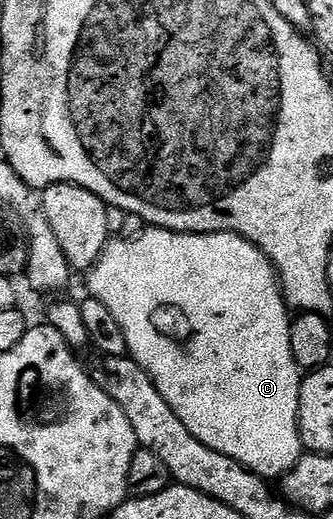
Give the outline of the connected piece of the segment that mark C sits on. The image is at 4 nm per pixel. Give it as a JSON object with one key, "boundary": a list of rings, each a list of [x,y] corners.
{"boundary":[[[147,229],[144,235],[136,239],[116,238],[108,242],[107,248],[101,253],[101,257],[90,268],[87,279],[87,287],[90,298],[101,301],[113,317],[117,317],[117,325],[121,325],[121,333],[125,333],[125,345],[127,355],[149,373],[153,385],[169,401],[169,409],[181,417],[185,429],[201,441],[201,445],[209,445],[209,449],[225,453],[225,457],[233,457],[245,469],[257,473],[268,481],[282,480],[287,472],[292,471],[301,456],[304,454],[303,439],[299,435],[299,390],[303,384],[301,368],[293,357],[293,345],[289,345],[289,329],[292,316],[283,297],[283,289],[279,285],[279,276],[275,274],[275,266],[257,249],[249,240],[228,231],[213,233],[212,235],[189,235],[182,231],[165,231],[162,229]]]}

